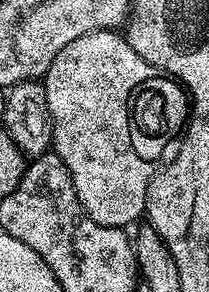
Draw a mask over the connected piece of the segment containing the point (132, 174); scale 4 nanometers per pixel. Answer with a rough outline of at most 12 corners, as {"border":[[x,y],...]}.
{"border":[[122,33],[77,36],[42,79],[80,206],[127,228],[171,146],[127,142]]}

